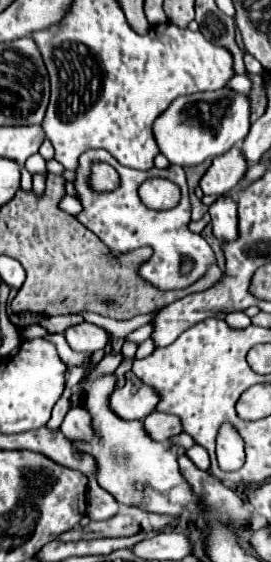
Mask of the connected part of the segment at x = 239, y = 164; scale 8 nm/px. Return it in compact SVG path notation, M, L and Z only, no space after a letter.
M235 145L231 151L213 159L211 167L199 181L199 187L205 195L223 195L229 193L247 171L247 161L243 159L241 147Z

